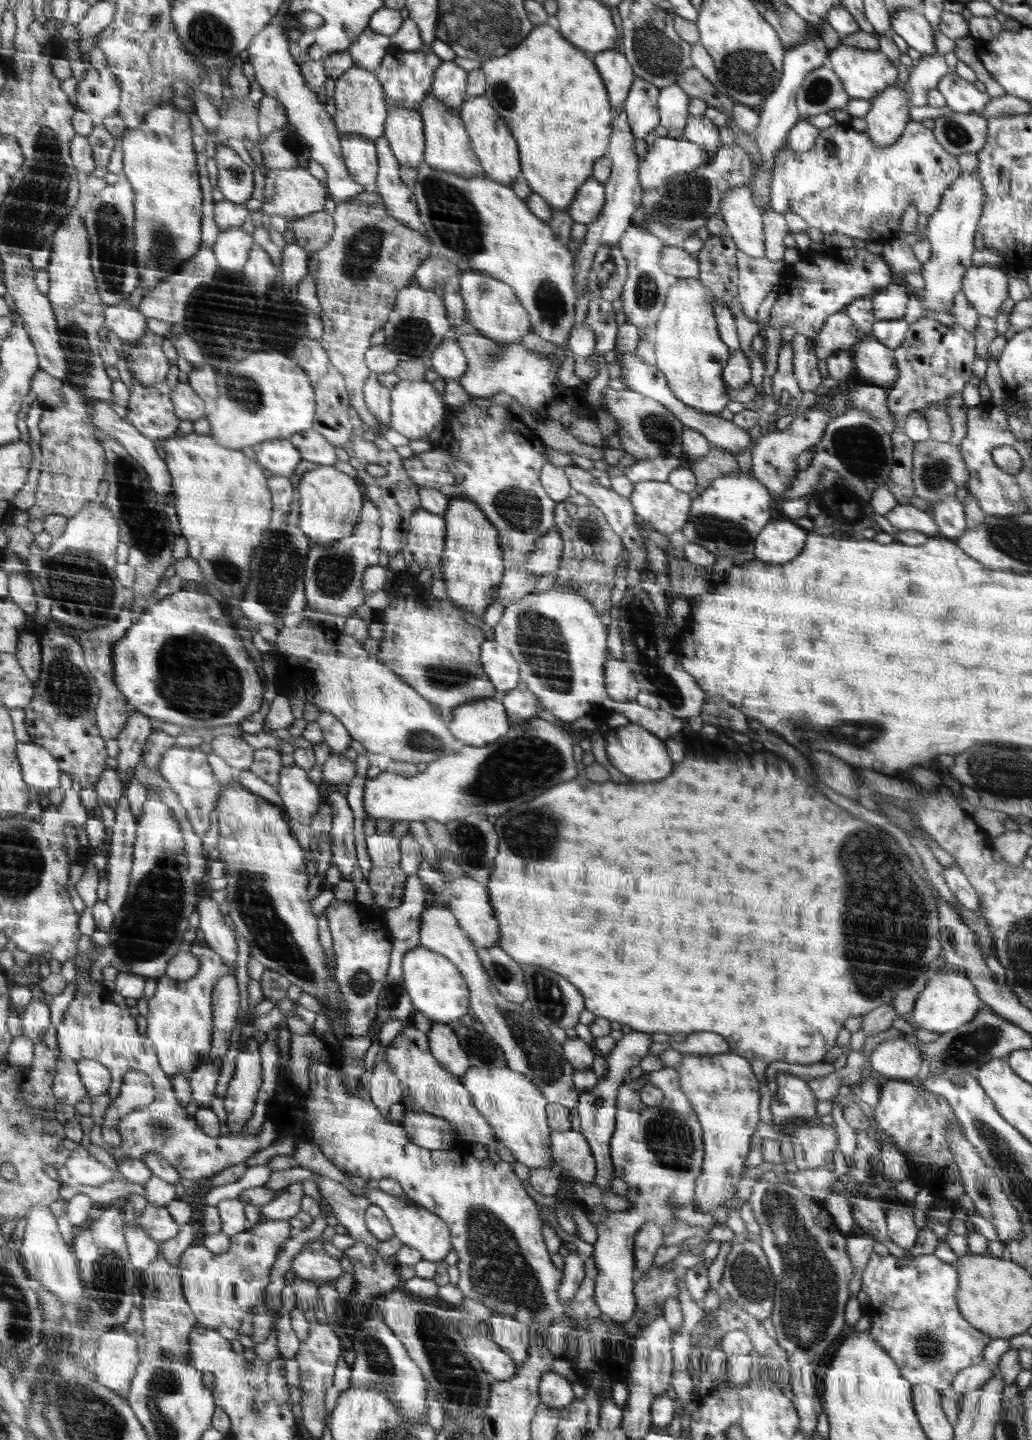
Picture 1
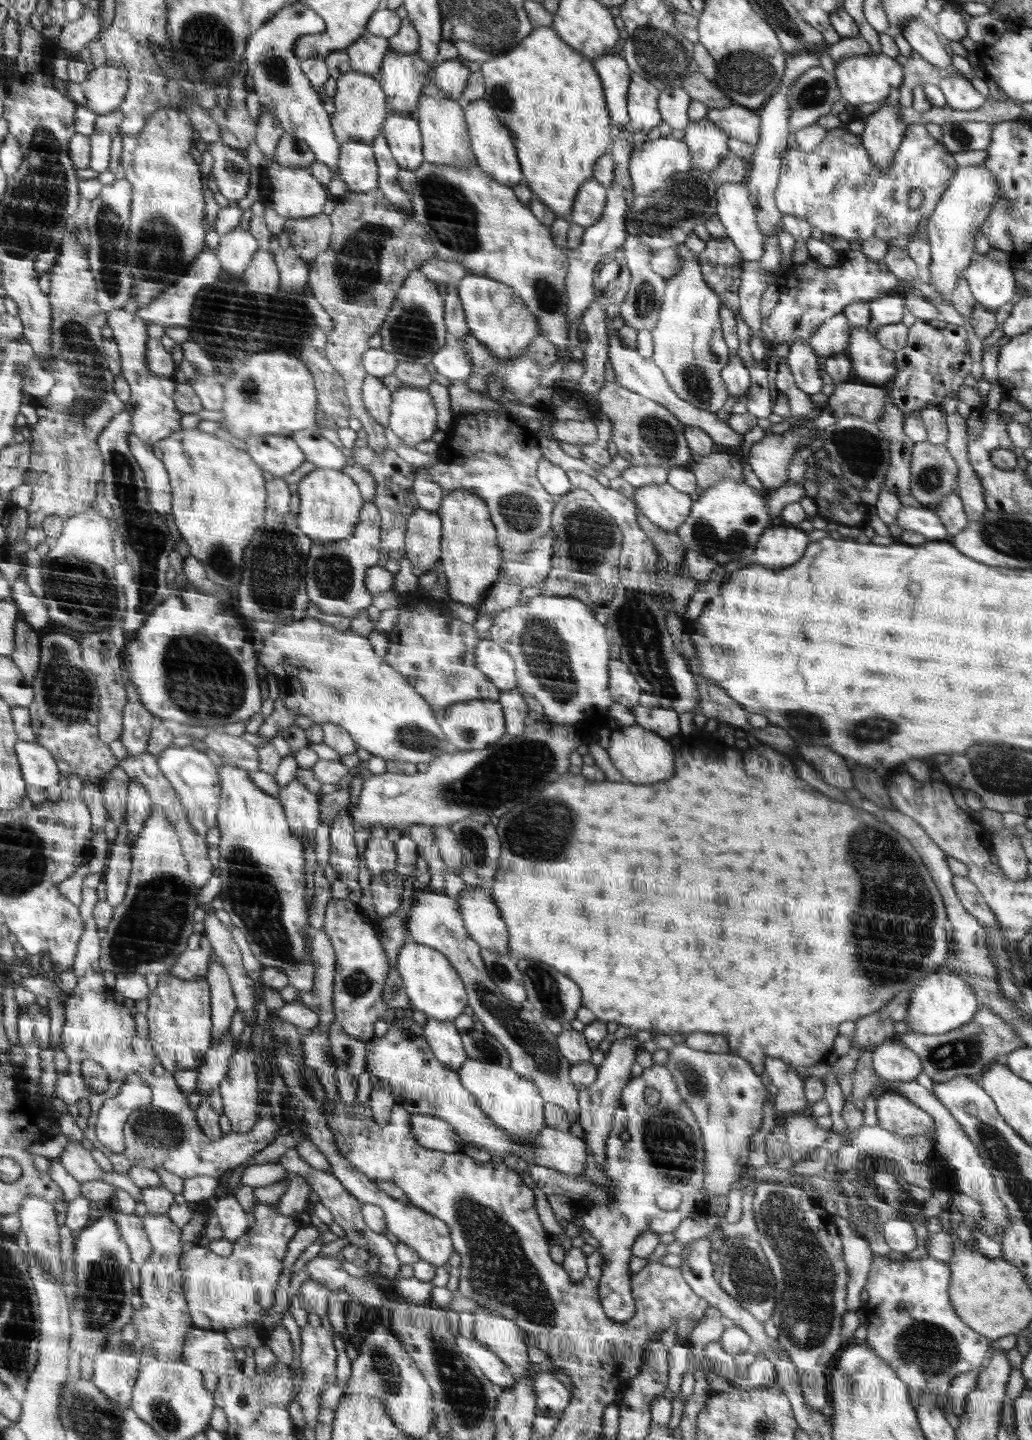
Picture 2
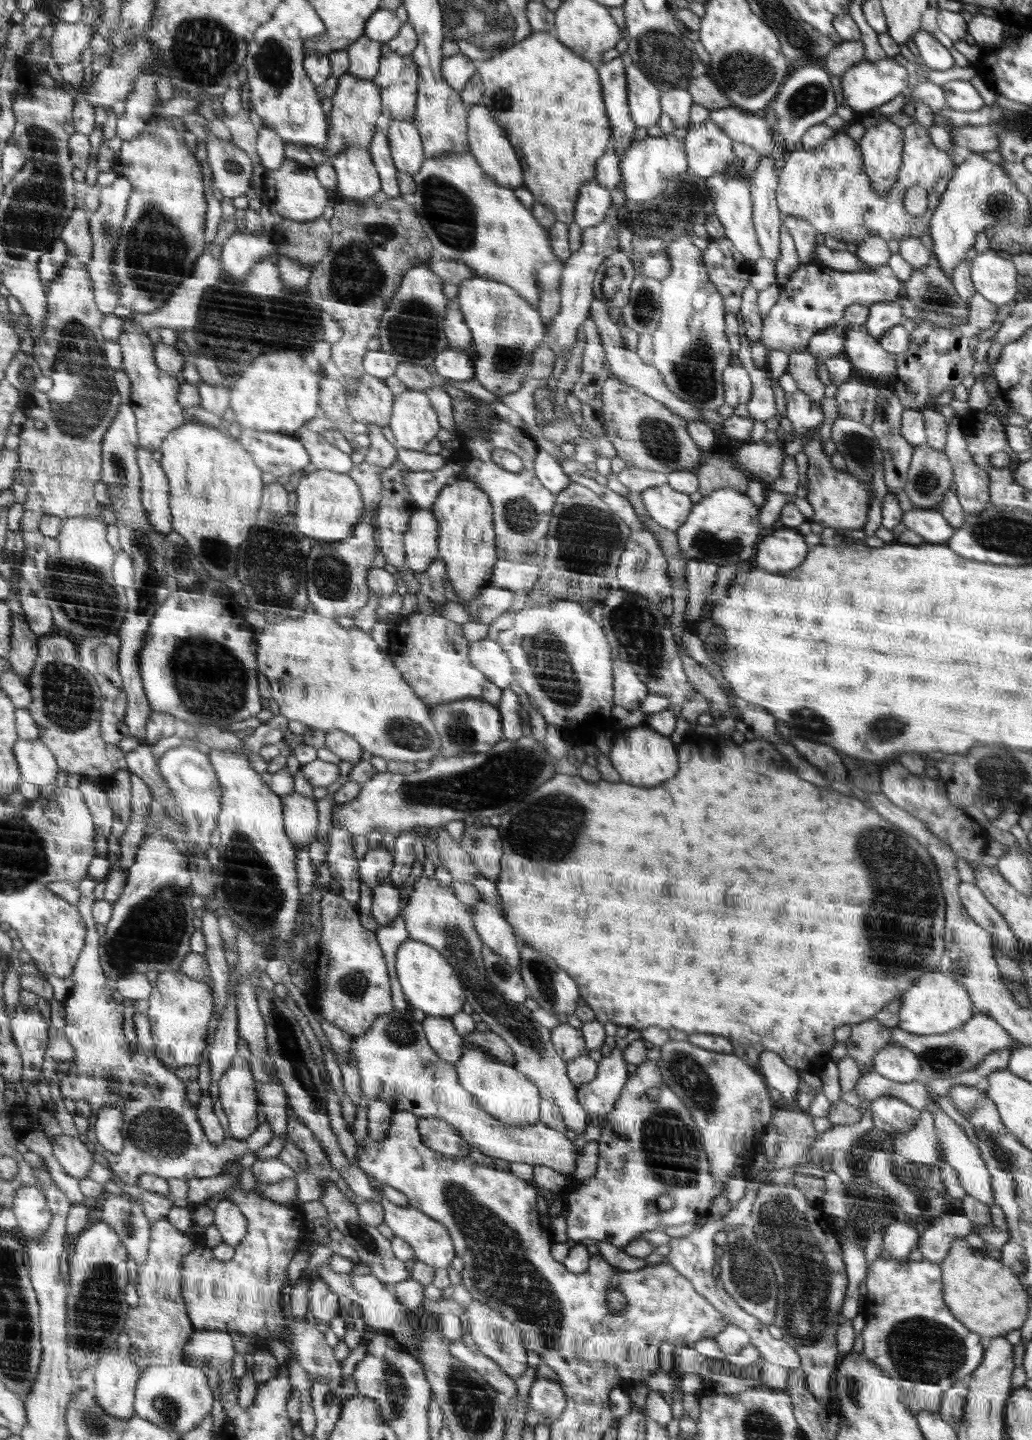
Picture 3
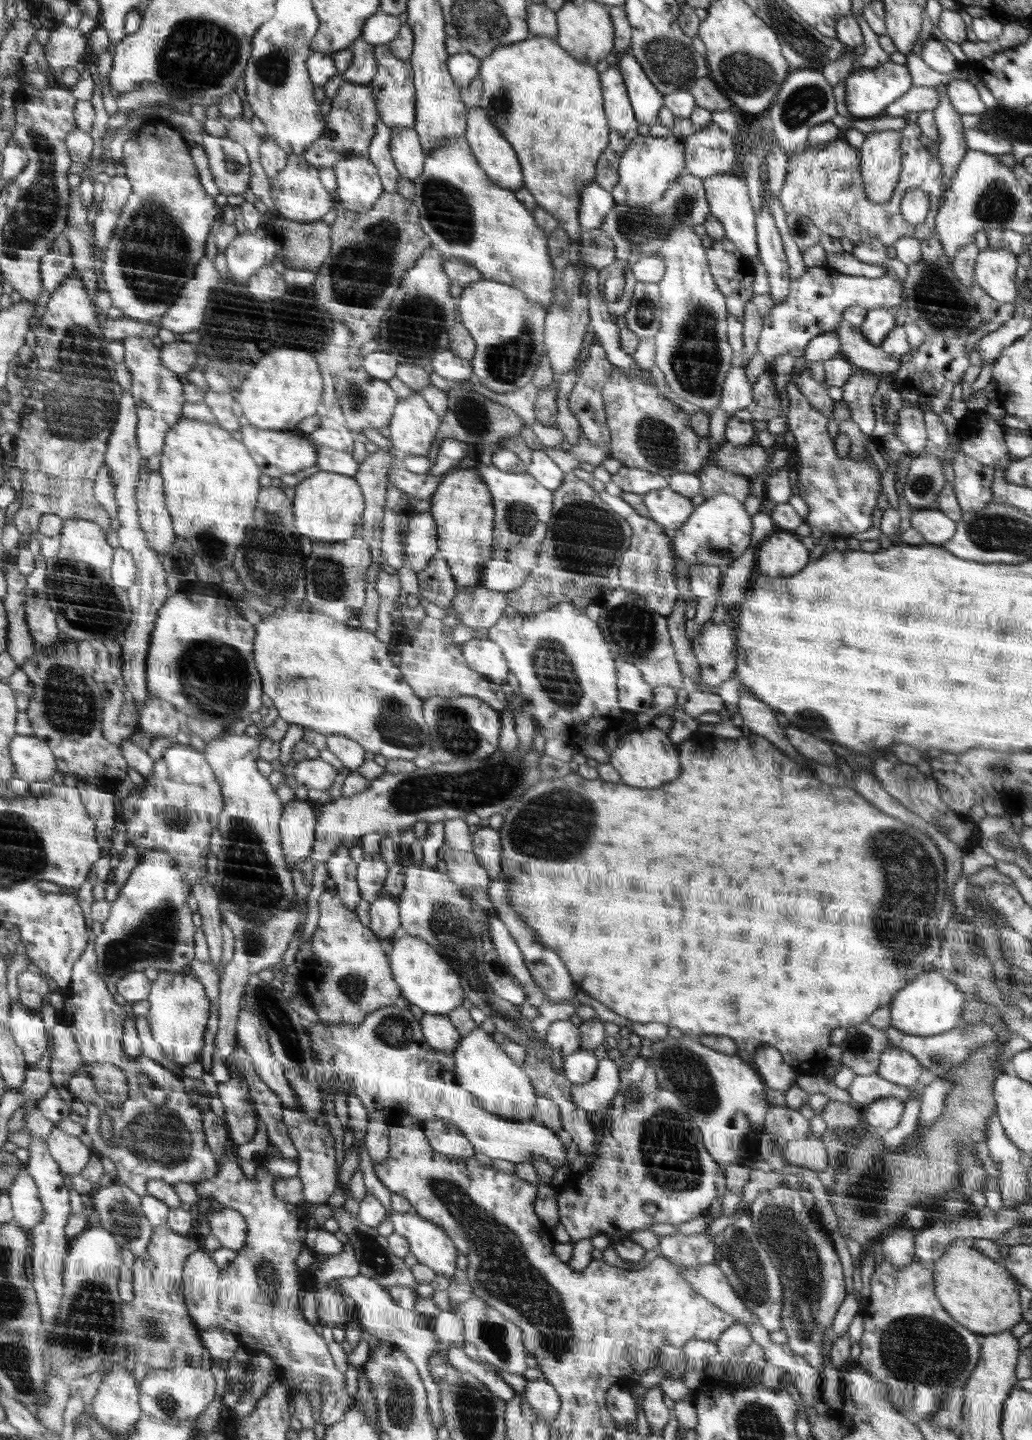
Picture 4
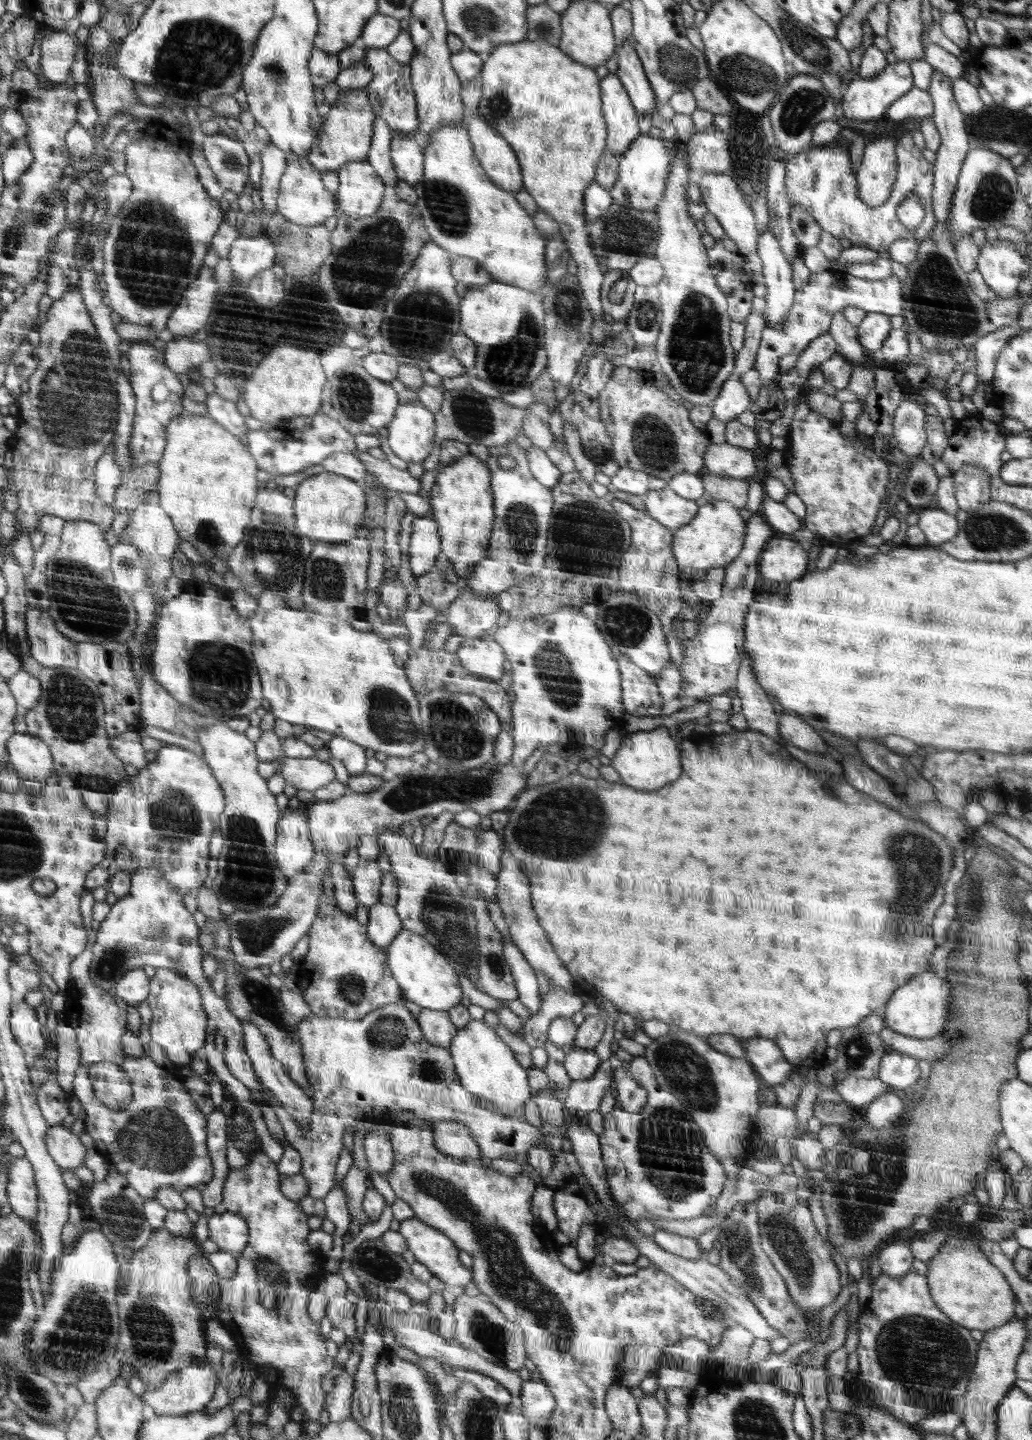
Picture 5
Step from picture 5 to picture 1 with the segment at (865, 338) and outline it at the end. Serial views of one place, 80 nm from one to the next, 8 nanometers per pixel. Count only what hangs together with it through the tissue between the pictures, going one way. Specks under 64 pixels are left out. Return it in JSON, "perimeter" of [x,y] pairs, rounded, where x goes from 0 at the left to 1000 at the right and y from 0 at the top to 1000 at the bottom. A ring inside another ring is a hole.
{"perimeter":[[[862,197],[845,205],[846,217],[849,223],[872,222],[878,218],[881,203],[868,197]]]}

